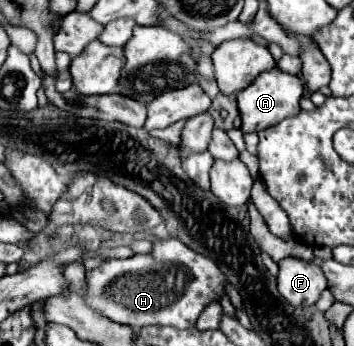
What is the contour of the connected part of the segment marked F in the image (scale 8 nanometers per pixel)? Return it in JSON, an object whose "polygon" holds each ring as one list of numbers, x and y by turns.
{"polygon":[[285,258,279,262,277,288,291,306,313,306,327,288,327,278,313,262]]}

